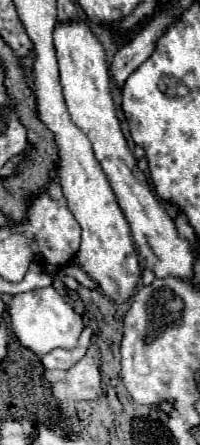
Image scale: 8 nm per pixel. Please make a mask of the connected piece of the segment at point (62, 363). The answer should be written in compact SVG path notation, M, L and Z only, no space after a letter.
M87 314L83 316L83 320L85 320L85 326L87 326L87 328L85 328L85 332L83 332L81 338L79 338L79 346L71 351L58 348L45 354L45 356L41 358L45 368L67 370L67 368L71 368L77 360L81 360L81 358L85 356L85 352L87 352L87 348L89 348L89 340L91 340L91 330L89 330L89 316L87 316Z

